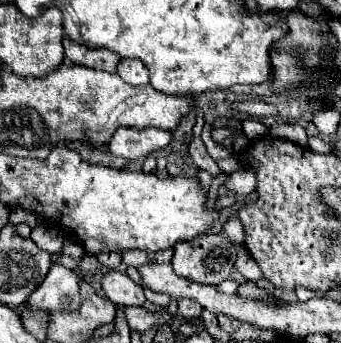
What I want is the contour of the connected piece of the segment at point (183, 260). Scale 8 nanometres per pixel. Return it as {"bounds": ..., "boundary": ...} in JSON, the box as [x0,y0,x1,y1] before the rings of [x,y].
{"bounds":[173,235,237,285],"boundary":[[[199,235],[175,247],[173,269],[179,277],[217,285],[225,281],[237,261],[237,253],[227,235]]]}

